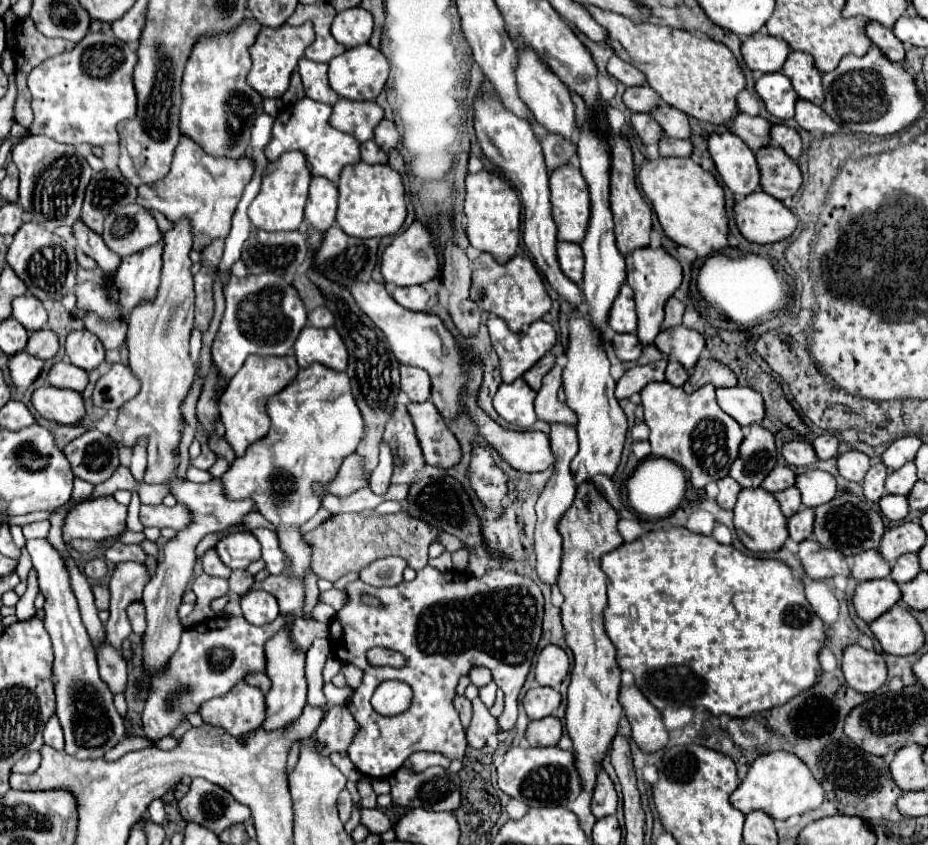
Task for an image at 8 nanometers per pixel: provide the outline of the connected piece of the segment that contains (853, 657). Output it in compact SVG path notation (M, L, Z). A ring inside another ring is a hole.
M849 644L843 650L843 676L847 684L863 694L877 692L887 680L887 666L881 654Z

